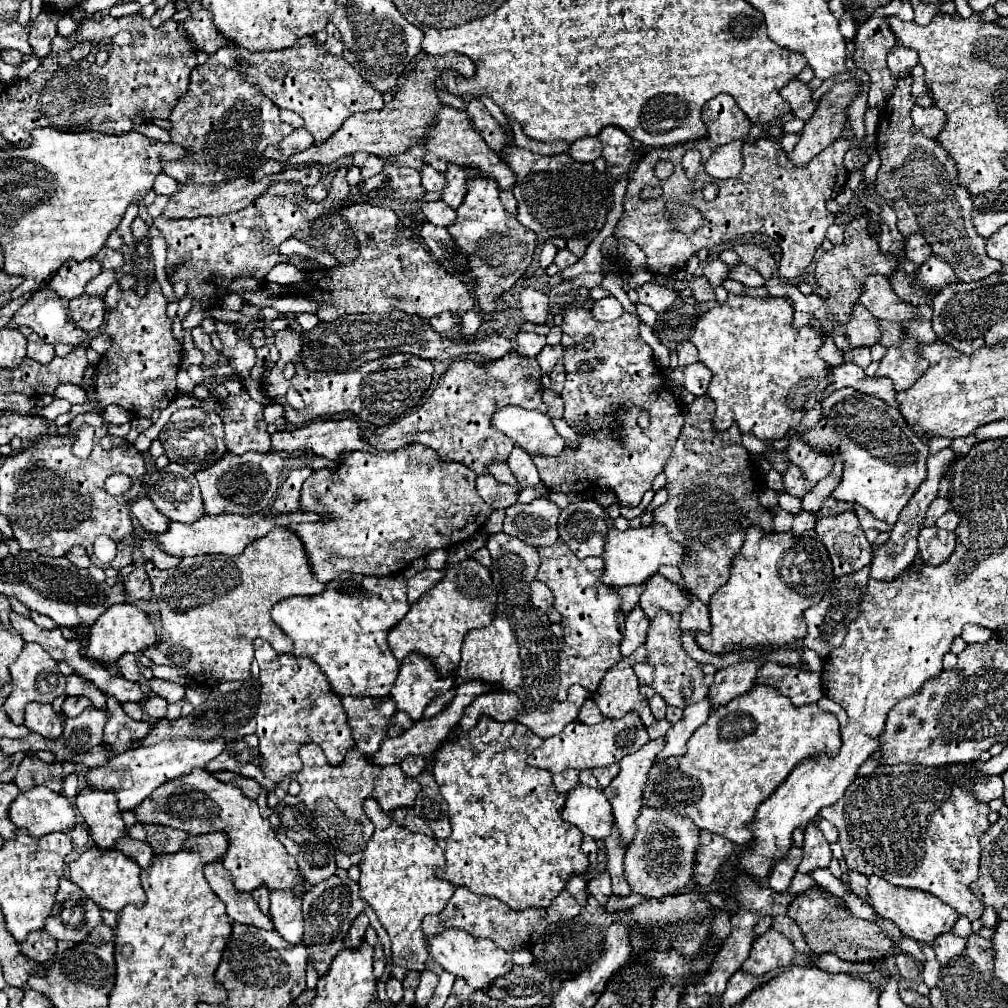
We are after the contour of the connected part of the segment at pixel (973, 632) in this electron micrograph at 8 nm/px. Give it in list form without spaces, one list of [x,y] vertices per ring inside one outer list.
[[[967,624],[963,628],[963,634],[961,634],[965,644],[983,644],[991,636],[993,636],[993,632],[989,628],[983,628],[983,626],[977,626],[977,624]]]

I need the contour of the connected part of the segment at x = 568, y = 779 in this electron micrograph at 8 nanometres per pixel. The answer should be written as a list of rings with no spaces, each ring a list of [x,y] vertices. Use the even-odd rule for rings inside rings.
[[[563,770],[559,774],[553,774],[553,786],[557,792],[567,794],[579,784],[579,772],[577,770]]]

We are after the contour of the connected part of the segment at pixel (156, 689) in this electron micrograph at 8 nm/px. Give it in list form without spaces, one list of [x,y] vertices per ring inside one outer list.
[[[153,678],[149,680],[149,688],[153,694],[165,698],[169,704],[171,702],[177,702],[185,696],[185,688],[181,684],[173,684],[173,682],[167,682],[167,680],[159,680],[159,678]]]

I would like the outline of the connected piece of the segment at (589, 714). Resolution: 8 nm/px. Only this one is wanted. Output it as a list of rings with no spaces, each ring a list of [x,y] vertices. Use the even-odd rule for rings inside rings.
[[[589,698],[589,700],[585,700],[585,704],[581,706],[577,720],[583,722],[583,724],[597,724],[597,722],[603,720],[603,714],[601,714],[599,708],[595,706],[595,702]]]

